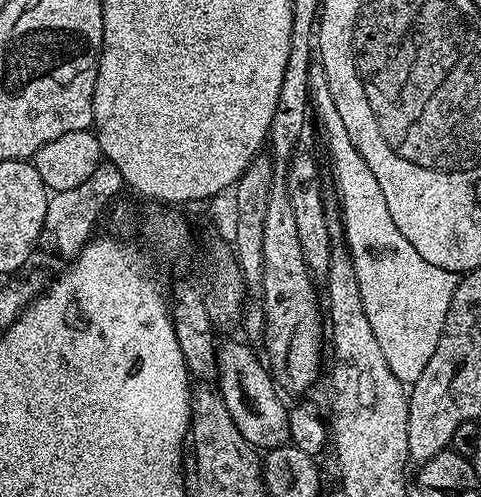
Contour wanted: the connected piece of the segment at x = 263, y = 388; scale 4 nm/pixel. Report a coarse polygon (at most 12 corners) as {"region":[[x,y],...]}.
{"region":[[240,338],[217,349],[217,379],[239,434],[290,443],[289,408],[266,361]]}

